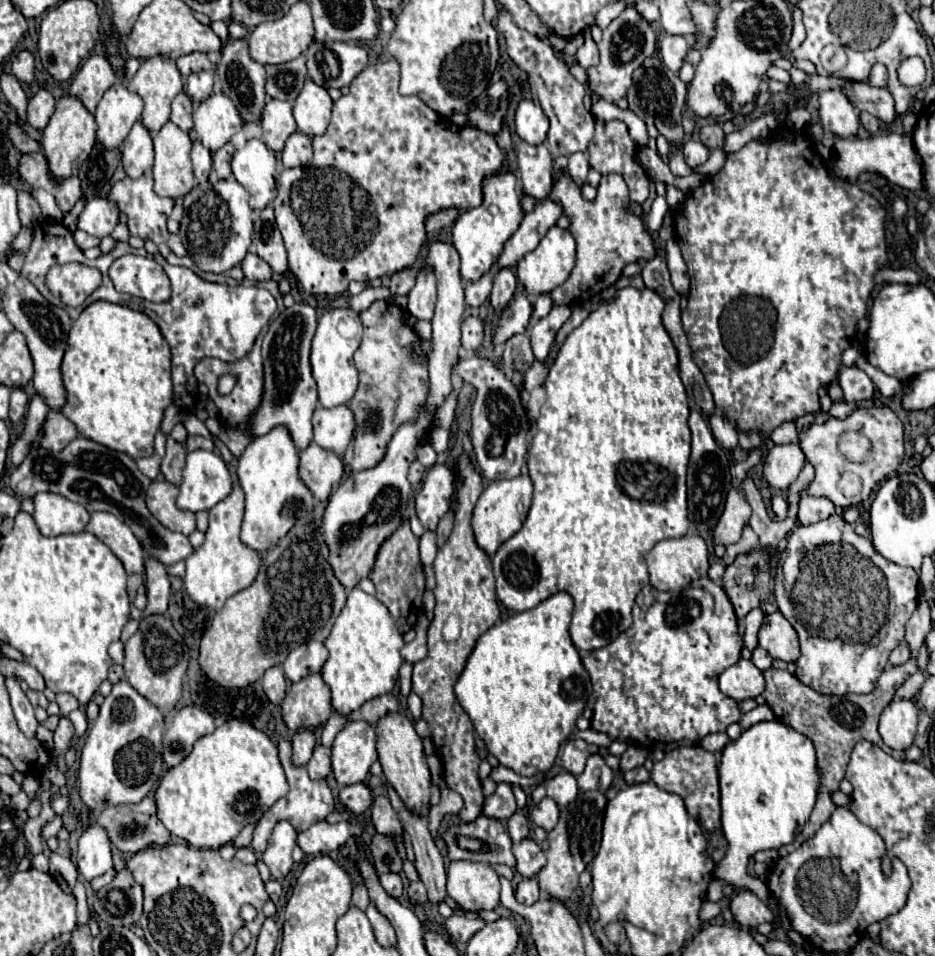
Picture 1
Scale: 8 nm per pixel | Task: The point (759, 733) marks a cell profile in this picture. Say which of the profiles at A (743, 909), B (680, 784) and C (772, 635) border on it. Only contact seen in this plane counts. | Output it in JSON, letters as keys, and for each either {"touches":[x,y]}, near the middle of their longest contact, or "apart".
{"A":{"touches":[756,895]},"B":{"touches":[719,792]},"C":"apart"}

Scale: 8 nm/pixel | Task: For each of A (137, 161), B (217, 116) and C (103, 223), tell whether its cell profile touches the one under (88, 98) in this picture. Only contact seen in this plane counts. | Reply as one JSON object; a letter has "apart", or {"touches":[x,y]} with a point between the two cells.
{"A":"apart","B":"apart","C":"apart"}

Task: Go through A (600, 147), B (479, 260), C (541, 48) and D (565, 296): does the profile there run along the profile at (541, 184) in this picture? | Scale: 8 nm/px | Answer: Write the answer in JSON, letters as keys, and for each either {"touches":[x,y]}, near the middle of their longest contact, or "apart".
{"A":"apart","B":{"touches":[517,179]},"C":{"touches":[549,150]},"D":{"touches":[552,186]}}

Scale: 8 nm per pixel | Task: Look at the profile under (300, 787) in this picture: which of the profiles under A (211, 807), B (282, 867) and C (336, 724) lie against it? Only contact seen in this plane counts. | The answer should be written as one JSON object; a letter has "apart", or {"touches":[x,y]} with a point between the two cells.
{"A":{"touches":[285,778]},"B":{"touches":[273,829]},"C":"apart"}

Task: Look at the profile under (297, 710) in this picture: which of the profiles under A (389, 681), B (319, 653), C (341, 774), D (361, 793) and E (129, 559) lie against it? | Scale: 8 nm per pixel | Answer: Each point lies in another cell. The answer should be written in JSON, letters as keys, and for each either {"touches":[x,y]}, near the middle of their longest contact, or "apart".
{"A":{"touches":[329,688]},"B":{"touches":[304,676]},"C":"apart","D":"apart","E":"apart"}

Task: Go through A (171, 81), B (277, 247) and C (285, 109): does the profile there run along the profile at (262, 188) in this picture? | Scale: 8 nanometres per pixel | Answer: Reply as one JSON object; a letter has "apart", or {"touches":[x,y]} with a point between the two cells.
{"A":"apart","B":{"touches":[263,207]},"C":{"touches":[267,146]}}

